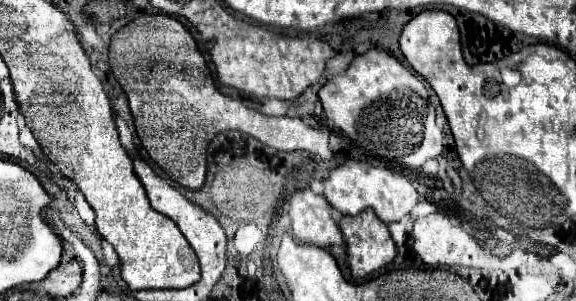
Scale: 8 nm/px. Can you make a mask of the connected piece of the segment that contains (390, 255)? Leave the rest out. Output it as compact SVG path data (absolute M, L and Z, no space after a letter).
M364 210L356 216L344 216L340 222L340 230L342 230L344 242L346 242L348 266L350 266L350 272L354 278L364 278L394 260L396 244L388 232L388 226L382 220L378 220L372 210Z

